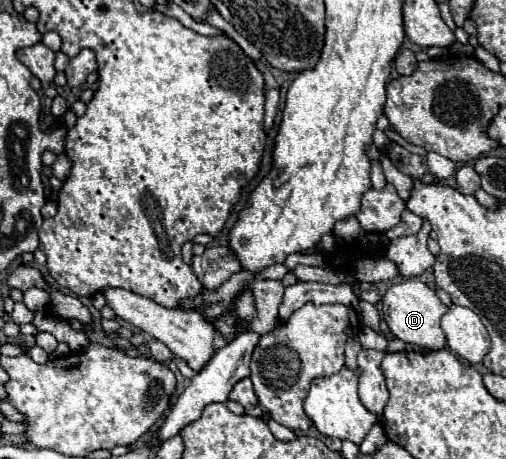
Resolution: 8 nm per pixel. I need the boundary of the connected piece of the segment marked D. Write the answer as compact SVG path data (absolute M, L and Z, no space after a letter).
M404 280L388 288L382 298L382 318L390 326L392 334L402 342L424 346L430 350L440 350L446 346L446 336L440 328L440 318L446 314L446 306L440 302L436 292L420 280Z

